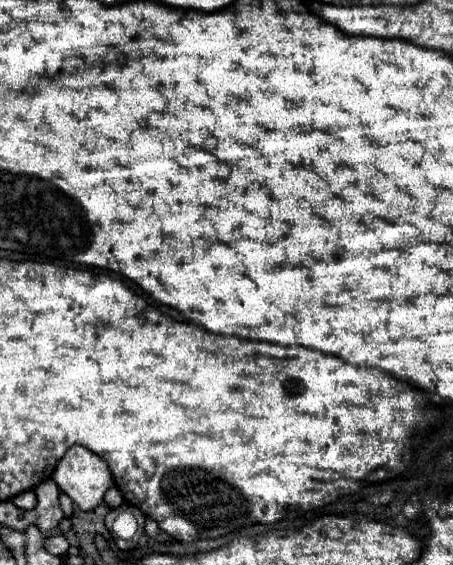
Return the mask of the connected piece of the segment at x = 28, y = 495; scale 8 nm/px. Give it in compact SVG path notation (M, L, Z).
M29 490L29 492L21 492L21 494L17 494L17 496L13 496L13 500L11 500L17 508L25 508L25 510L29 510L29 508L33 508L35 506L35 496L33 496L33 490Z

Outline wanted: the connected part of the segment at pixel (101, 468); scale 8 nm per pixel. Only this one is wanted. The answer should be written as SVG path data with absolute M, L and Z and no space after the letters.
M71 446L65 452L53 472L53 480L81 510L93 510L113 486L105 460L83 446Z

